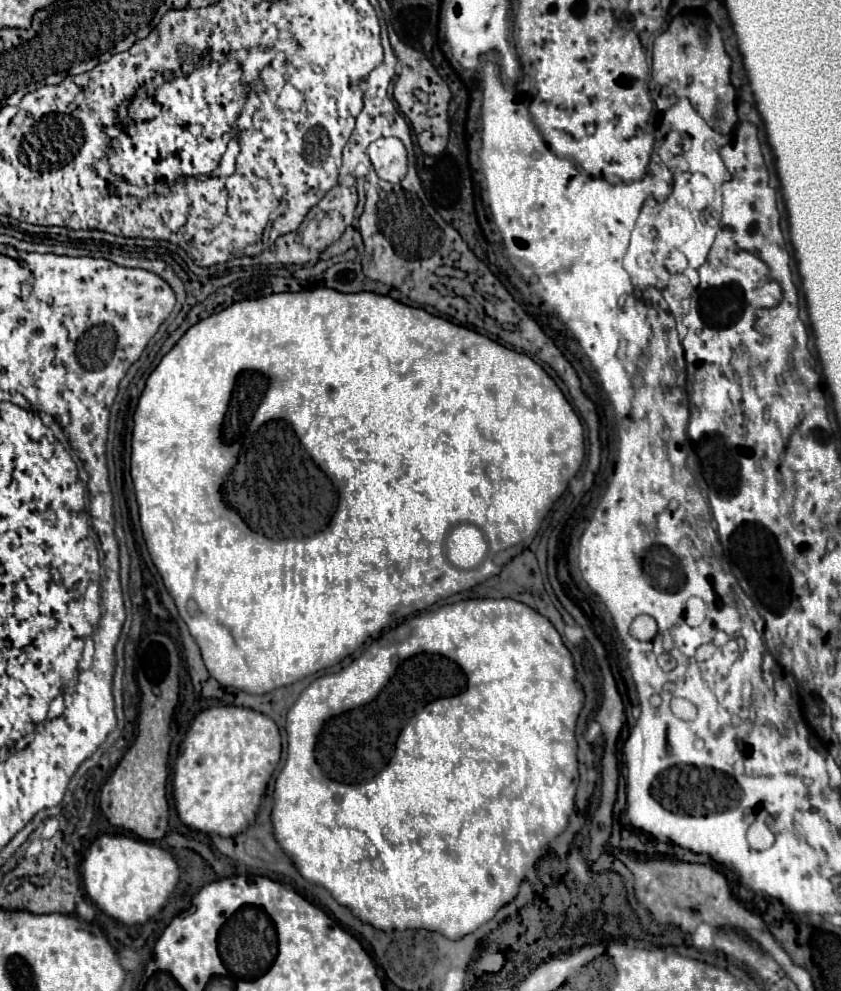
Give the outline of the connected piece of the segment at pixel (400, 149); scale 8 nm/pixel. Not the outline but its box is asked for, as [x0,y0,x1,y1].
[369,137,407,183]

